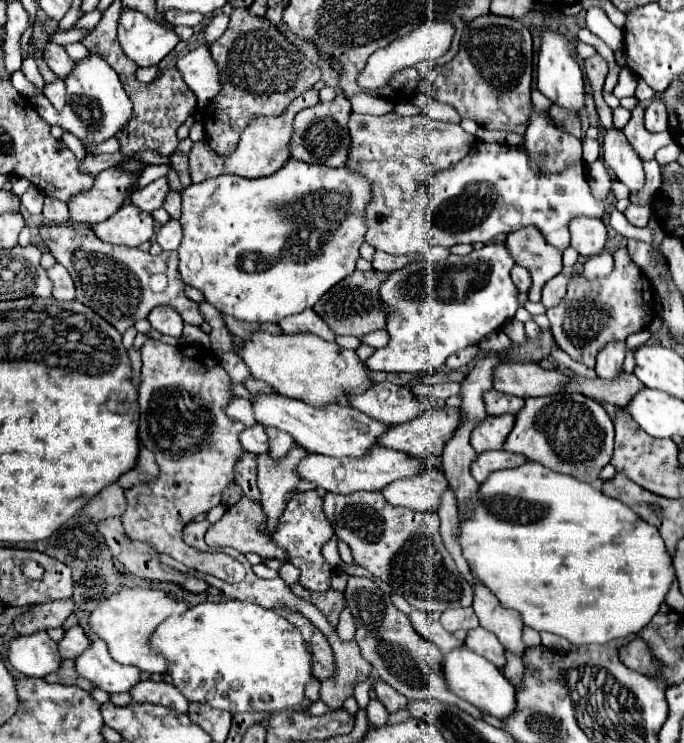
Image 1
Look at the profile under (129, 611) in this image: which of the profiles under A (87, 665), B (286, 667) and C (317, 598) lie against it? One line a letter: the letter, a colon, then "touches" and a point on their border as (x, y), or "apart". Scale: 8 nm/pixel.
A: touches (115, 659)
B: touches (153, 634)
C: apart

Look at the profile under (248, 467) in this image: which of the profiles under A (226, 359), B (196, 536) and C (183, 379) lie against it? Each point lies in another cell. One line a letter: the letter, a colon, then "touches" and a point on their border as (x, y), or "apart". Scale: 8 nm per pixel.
A: apart
B: apart
C: touches (234, 466)

